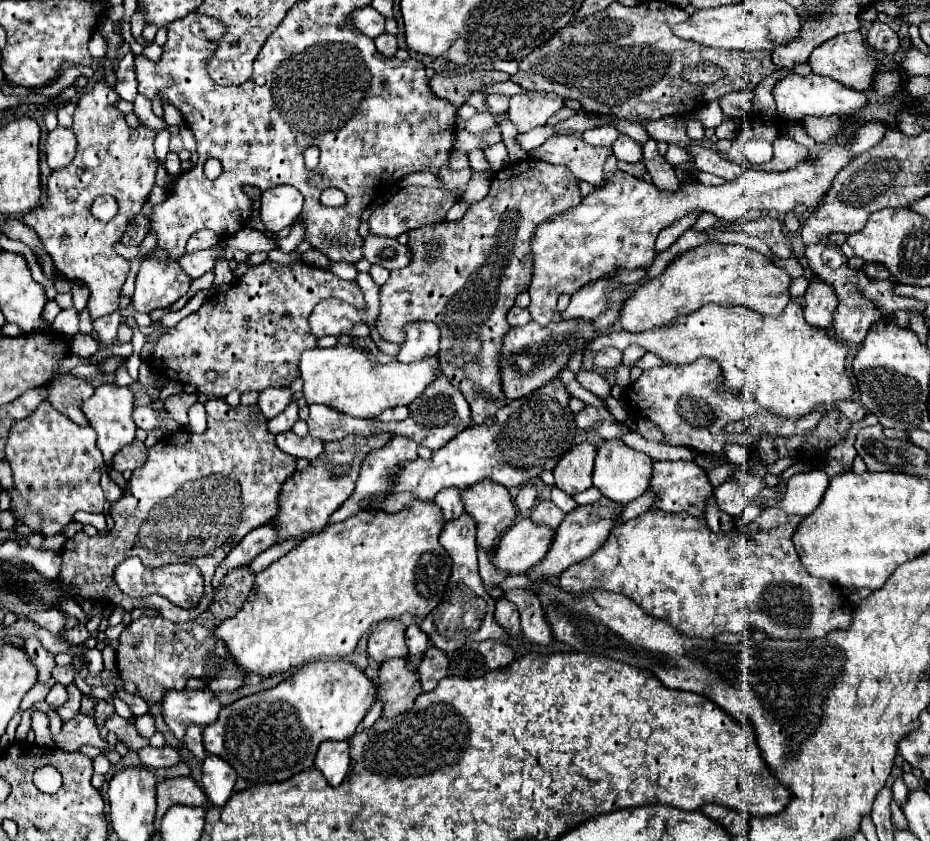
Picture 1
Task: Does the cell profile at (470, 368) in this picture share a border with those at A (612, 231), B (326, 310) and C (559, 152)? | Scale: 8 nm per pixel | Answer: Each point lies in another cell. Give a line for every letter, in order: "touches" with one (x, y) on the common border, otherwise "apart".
A: touches (534, 234)
B: touches (380, 305)
C: touches (556, 163)

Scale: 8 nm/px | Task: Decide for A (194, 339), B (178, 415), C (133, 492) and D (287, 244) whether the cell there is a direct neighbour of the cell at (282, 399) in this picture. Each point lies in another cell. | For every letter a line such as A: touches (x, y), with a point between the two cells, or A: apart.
A: touches (274, 386)
B: apart
C: touches (261, 412)
D: apart

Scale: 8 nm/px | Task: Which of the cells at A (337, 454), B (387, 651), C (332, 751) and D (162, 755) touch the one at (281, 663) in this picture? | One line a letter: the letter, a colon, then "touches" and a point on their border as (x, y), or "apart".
A: touches (316, 532)
B: touches (381, 620)
C: apart
D: apart

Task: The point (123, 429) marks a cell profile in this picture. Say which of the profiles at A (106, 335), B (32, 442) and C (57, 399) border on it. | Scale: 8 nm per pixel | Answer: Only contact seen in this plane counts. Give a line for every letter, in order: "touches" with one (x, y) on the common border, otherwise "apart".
A: apart
B: touches (98, 446)
C: touches (81, 407)

